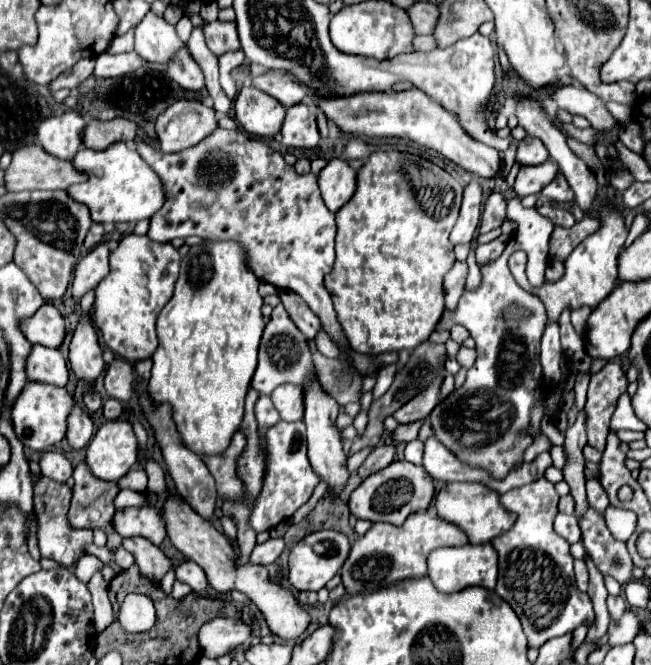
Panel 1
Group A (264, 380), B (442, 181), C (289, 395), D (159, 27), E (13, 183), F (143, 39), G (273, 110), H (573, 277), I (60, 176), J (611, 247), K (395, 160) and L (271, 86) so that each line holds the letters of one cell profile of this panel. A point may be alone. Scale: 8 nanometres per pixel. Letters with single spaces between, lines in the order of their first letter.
A
B K
C
D F
E I
G
H J
L

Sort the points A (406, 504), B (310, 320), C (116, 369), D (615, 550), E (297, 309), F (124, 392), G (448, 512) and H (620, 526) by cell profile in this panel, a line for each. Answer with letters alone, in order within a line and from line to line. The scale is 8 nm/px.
A
B E
C F
D
G
H

